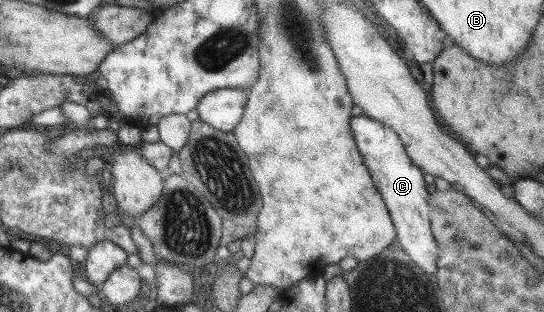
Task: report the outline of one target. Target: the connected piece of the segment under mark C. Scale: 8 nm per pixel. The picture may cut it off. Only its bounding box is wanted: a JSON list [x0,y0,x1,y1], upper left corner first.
[350,116,439,275]

